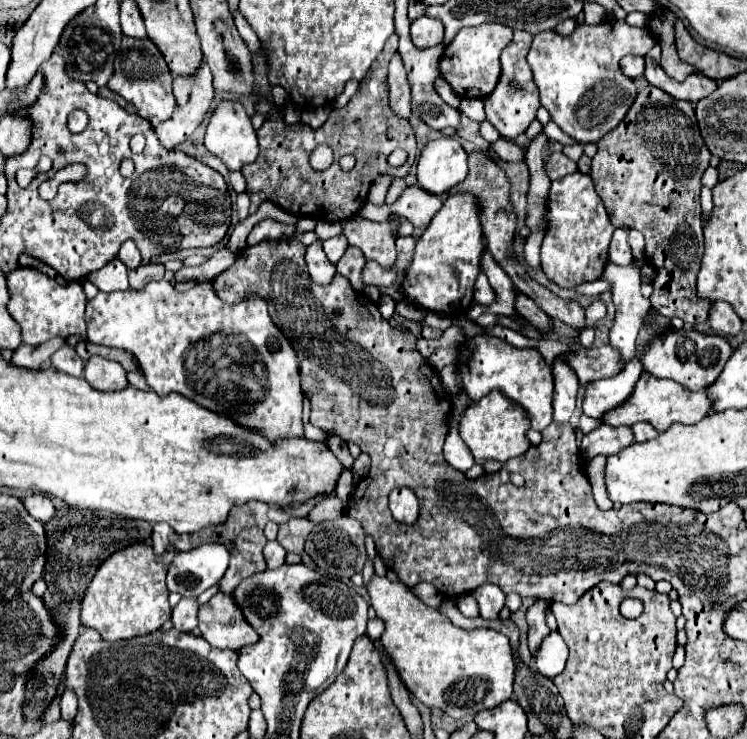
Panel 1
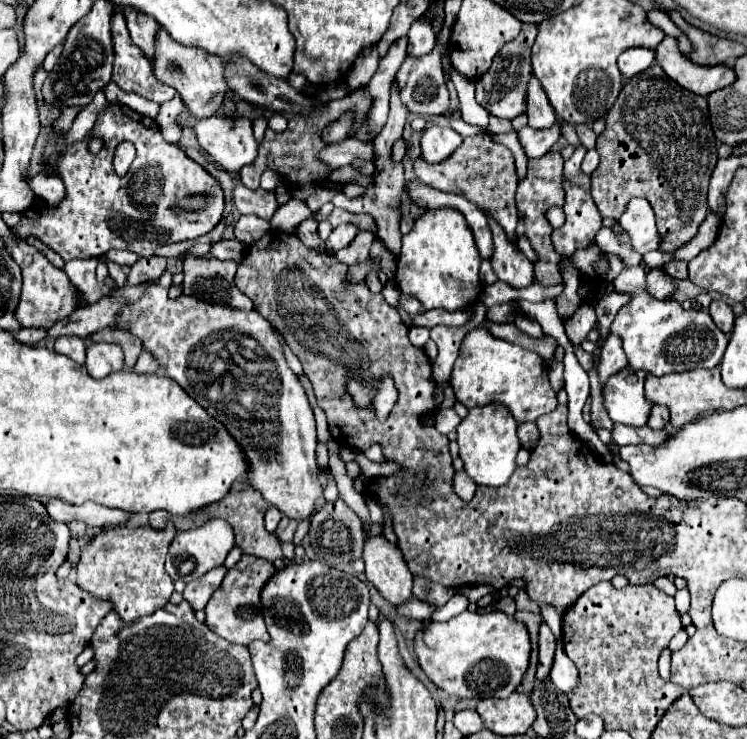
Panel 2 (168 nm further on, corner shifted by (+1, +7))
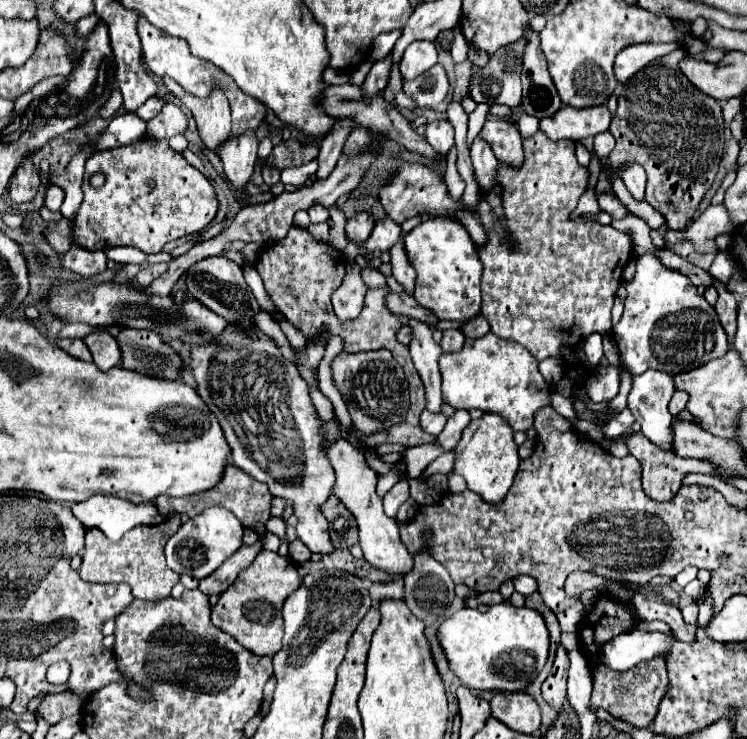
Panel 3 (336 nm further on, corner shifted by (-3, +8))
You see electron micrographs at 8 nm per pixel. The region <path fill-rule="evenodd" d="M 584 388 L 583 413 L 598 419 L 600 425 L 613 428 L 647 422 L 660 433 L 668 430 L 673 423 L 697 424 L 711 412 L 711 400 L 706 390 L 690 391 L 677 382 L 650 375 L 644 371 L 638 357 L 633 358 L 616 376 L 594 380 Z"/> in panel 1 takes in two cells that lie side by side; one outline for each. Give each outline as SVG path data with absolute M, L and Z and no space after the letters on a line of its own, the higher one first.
M636 357L616 376L594 380L594 382L584 385L583 413L599 420L604 412L620 407L629 398L629 395L632 395L643 371L644 368Z
M643 371L632 395L629 395L625 403L618 408L613 408L612 411L604 412L599 421L600 425L613 426L613 428L630 427L637 422L647 422L653 425L653 429L657 429L657 433L660 433L668 430L673 423L697 424L702 418L708 416L710 409L711 400L707 397L706 390L690 391L677 382L657 378Z

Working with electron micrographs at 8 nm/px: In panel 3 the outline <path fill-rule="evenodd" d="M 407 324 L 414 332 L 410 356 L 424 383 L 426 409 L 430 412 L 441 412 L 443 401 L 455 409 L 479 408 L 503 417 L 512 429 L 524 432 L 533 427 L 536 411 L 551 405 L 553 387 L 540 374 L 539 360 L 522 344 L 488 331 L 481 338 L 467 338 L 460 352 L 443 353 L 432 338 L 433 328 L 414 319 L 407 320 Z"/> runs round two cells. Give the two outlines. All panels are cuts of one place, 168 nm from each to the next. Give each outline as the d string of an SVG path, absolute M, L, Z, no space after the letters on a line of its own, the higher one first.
M414 319L407 320L407 324L414 332L409 351L416 371L424 383L426 409L430 412L441 412L443 397L439 358L443 350L432 338L433 328Z
M491 331L481 338L467 338L460 352L442 353L439 358L443 401L455 409L469 411L479 408L483 412L493 412L503 417L515 431L530 430L534 424L536 411L551 405L551 391L553 390L553 387L540 374L538 362L539 360L536 360L522 344L499 338Z

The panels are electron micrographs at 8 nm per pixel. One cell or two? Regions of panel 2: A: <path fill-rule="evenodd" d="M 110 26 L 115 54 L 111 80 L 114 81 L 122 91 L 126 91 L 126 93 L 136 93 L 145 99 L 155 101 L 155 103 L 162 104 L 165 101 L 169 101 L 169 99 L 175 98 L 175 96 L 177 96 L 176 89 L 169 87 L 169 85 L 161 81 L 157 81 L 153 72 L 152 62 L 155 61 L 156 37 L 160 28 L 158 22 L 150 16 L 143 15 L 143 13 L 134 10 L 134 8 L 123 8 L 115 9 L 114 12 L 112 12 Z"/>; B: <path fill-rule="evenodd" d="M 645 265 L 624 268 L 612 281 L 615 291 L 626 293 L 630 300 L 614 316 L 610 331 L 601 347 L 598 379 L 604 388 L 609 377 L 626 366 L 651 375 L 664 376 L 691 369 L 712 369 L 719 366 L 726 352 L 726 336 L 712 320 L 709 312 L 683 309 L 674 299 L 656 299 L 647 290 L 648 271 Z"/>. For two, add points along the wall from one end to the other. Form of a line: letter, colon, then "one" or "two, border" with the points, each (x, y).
A: two, border (122, 9), (131, 40), (151, 63)
B: two, border (609, 334), (615, 334), (620, 339), (628, 365)

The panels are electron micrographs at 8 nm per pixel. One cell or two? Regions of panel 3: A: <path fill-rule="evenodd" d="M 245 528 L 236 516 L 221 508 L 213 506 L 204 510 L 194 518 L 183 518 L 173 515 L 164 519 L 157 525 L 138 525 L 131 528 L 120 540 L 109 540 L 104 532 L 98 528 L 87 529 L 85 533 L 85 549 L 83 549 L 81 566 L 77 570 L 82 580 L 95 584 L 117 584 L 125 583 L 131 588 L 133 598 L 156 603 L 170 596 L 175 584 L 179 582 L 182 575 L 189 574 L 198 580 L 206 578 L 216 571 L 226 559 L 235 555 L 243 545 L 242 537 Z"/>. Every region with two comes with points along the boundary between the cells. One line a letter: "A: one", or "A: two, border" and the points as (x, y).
A: two, border (184, 518), (164, 545), (166, 564), (181, 576)

